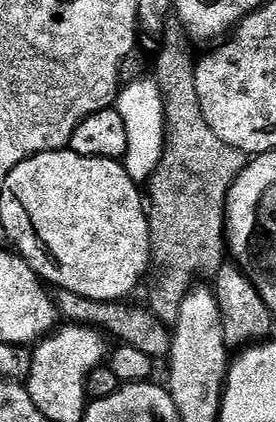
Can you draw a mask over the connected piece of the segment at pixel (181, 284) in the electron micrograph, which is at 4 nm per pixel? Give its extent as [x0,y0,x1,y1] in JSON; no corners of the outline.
[149,32,245,327]

